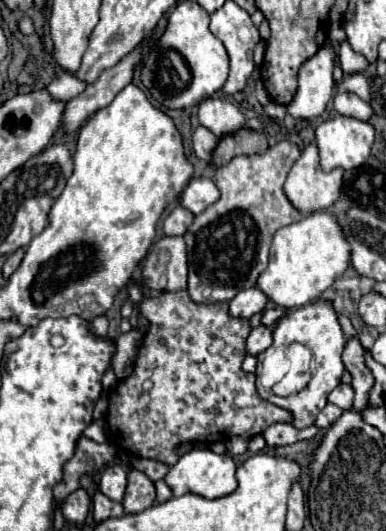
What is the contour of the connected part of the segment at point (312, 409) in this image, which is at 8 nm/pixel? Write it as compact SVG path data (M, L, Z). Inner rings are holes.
M311 302L307 306L301 306L297 310L289 310L273 328L273 350L275 348L281 348L281 346L287 346L287 344L293 344L293 342L299 342L299 344L305 344L311 354L313 354L313 372L311 372L311 380L309 384L297 392L297 394L291 394L291 396L285 396L281 400L271 400L273 394L267 394L263 388L261 388L261 396L267 400L267 402L273 402L275 406L281 406L285 410L291 410L293 412L293 426L295 428L307 428L307 426L313 426L315 424L315 418L317 414L323 410L323 406L327 404L327 396L329 392L341 382L341 374L343 374L343 360L341 360L341 352L345 348L345 336L343 336L343 330L337 322L337 314L331 306L331 302Z

